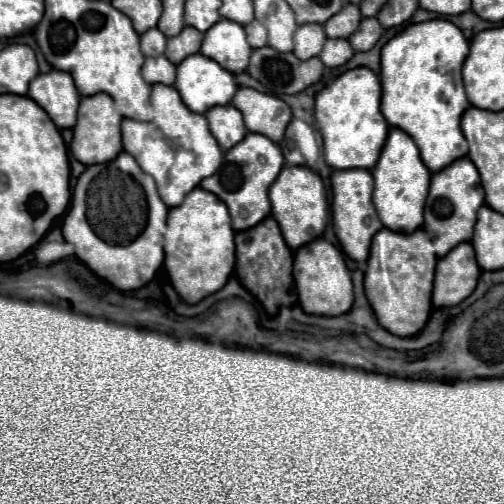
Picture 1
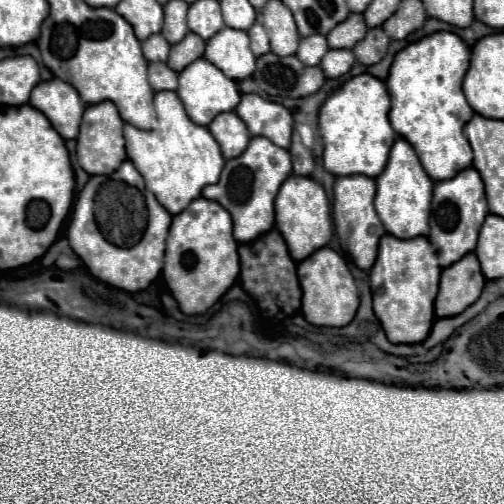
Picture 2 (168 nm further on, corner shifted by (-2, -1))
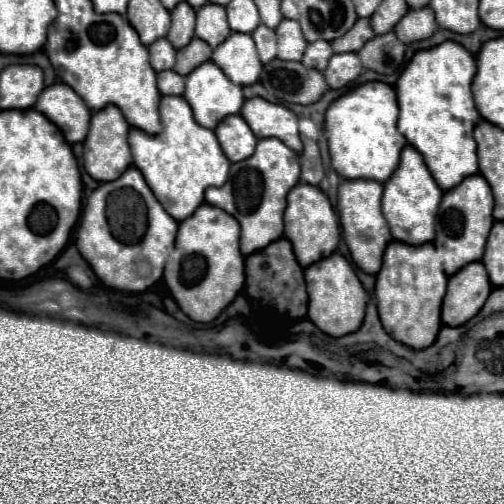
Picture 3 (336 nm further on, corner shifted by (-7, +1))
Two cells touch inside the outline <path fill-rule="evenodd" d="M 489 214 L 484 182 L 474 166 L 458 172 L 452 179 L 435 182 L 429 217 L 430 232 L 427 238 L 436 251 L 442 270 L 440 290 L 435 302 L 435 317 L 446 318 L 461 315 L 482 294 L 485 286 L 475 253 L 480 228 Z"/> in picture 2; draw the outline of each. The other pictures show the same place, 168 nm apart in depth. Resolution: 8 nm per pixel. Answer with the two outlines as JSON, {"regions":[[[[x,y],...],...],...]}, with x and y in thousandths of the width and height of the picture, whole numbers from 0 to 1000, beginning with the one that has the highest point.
{"regions":[[[[940,329],[909,341],[897,355],[863,361],[847,472],[865,498],[875,532],[893,530],[946,490],[952,452],[970,425],[960,361]]],[[[938,500],[921,506],[893,530],[879,532],[873,575],[863,595],[863,629],[915,625],[956,583],[964,556]]]]}

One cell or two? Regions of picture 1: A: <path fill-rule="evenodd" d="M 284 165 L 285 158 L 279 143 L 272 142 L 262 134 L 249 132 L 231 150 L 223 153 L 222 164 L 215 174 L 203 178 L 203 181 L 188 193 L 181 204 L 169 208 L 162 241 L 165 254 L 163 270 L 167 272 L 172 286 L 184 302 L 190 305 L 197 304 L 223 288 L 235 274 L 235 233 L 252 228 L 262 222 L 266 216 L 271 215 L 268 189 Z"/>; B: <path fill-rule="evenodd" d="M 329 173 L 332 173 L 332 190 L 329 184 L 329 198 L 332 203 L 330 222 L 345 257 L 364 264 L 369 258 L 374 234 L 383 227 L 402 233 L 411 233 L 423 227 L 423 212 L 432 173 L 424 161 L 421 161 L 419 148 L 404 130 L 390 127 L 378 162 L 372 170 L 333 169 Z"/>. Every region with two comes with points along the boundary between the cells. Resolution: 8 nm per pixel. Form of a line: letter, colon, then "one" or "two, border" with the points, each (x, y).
A: two, border (199, 184), (204, 189), (211, 191), (224, 204), (229, 214), (231, 227), (235, 231)
B: two, border (371, 170), (370, 173), (373, 181), (371, 202), (383, 226)

